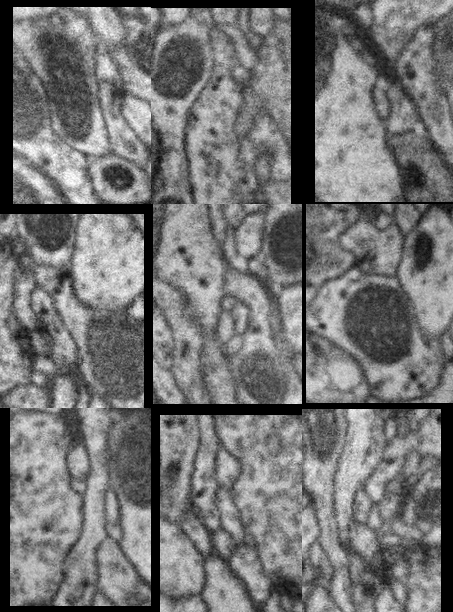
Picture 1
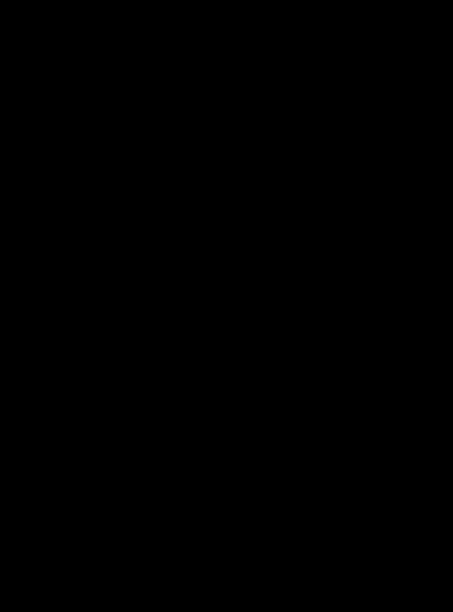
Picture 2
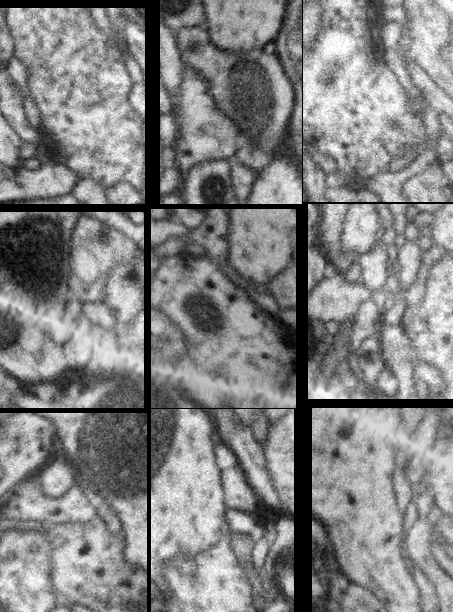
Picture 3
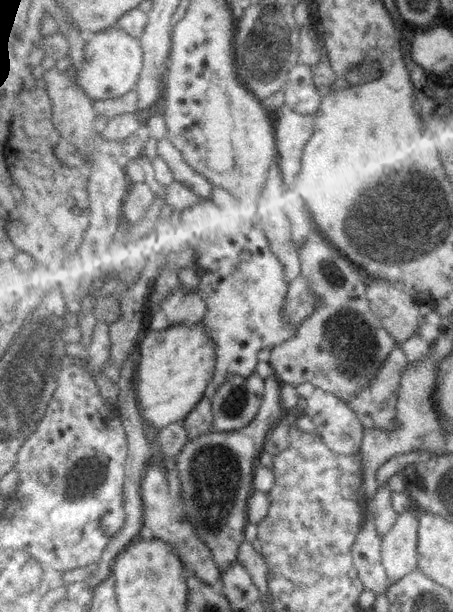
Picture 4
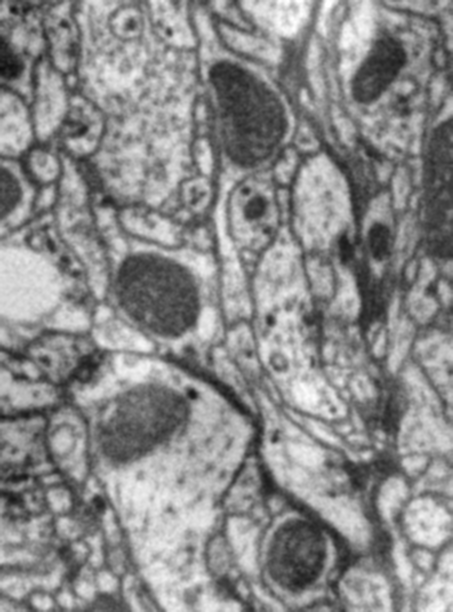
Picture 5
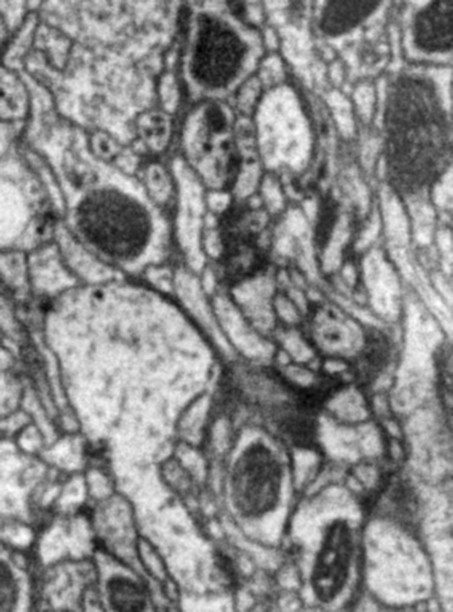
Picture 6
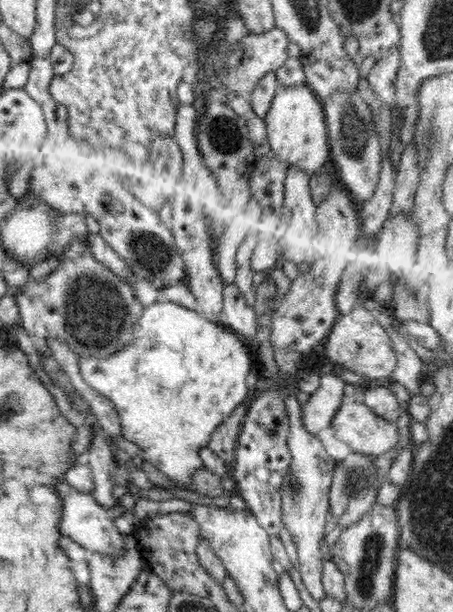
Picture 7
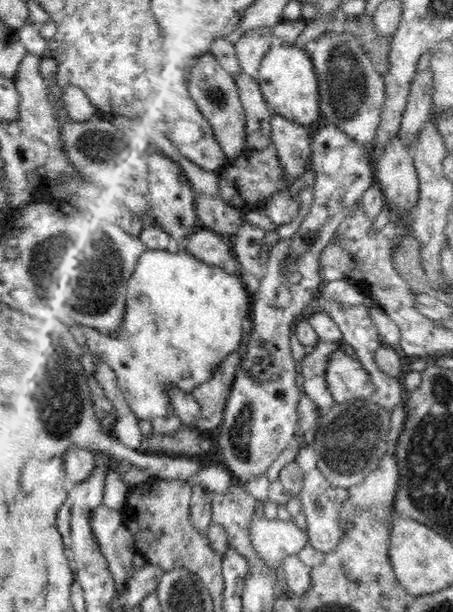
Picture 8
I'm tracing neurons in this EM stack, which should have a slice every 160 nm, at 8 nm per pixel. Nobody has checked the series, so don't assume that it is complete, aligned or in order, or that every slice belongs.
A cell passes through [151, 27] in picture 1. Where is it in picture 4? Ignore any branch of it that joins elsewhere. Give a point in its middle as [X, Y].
[102, 611]

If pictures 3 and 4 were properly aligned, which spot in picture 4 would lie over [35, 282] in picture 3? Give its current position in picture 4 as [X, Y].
[434, 376]

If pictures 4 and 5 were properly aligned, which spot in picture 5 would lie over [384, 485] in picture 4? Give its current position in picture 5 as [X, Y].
[72, 179]

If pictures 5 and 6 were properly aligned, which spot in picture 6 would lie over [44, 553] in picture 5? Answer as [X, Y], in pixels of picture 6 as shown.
[8, 485]

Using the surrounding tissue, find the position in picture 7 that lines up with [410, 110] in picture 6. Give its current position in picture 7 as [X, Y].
[419, 115]

